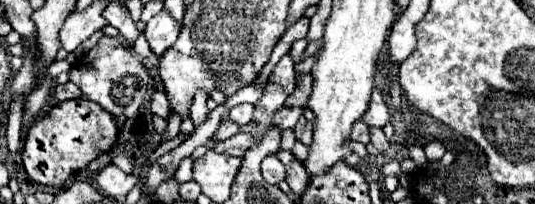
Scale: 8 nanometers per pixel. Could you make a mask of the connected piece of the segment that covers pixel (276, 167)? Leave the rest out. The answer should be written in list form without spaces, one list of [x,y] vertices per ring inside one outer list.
[[[273,154],[273,156],[267,156],[267,158],[261,162],[261,174],[263,174],[265,182],[269,182],[269,184],[279,184],[281,180],[285,180],[285,166],[283,166],[281,160]]]

